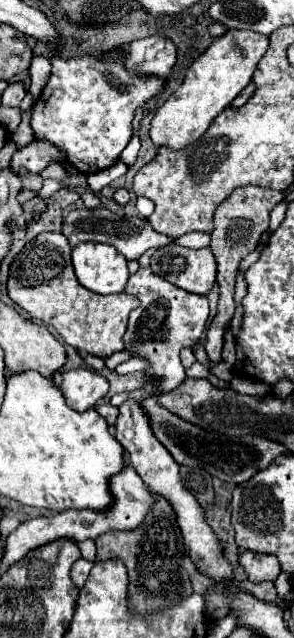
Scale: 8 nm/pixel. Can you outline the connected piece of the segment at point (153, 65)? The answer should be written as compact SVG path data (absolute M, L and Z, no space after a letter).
M164 36L134 40L126 44L124 50L128 52L126 68L130 68L130 72L136 74L154 74L168 78L178 58L178 50L174 42Z

